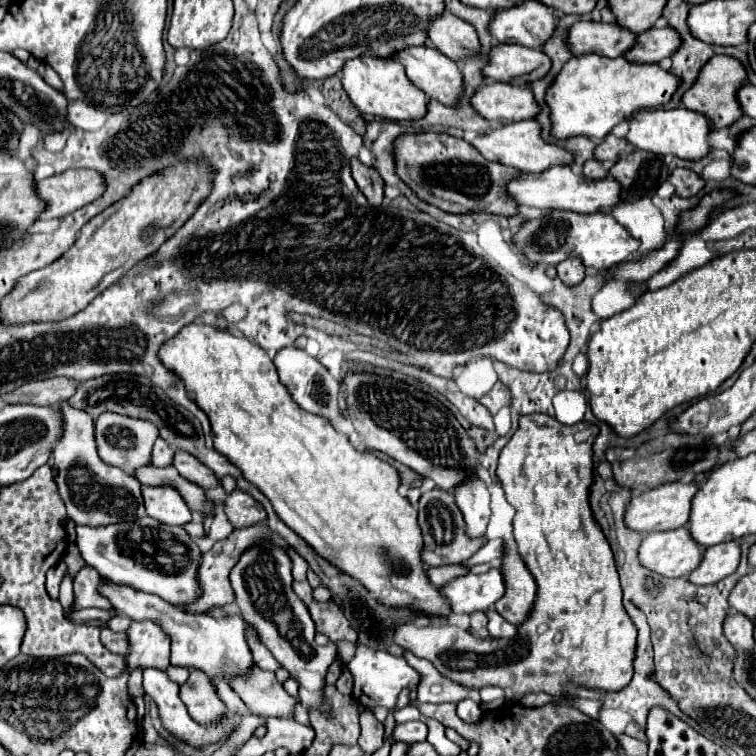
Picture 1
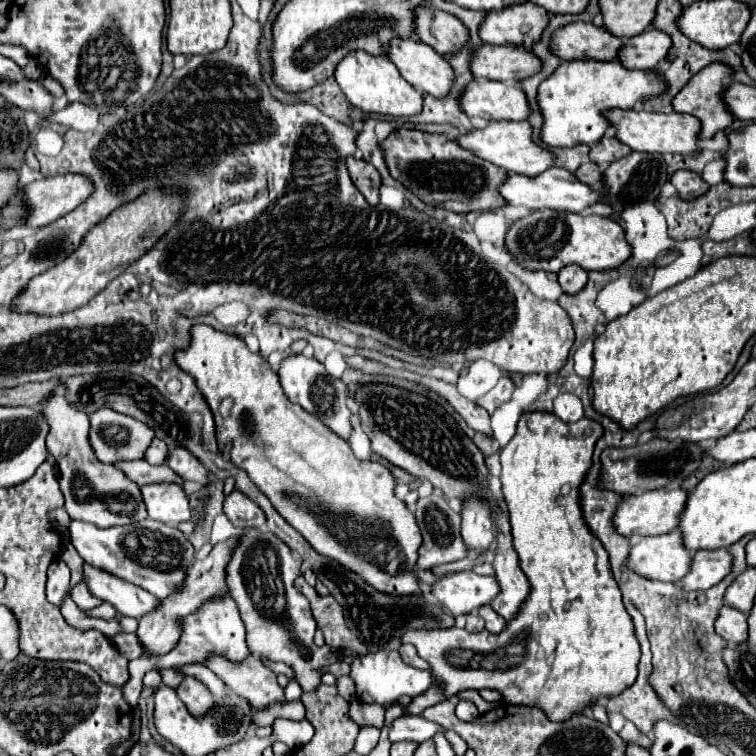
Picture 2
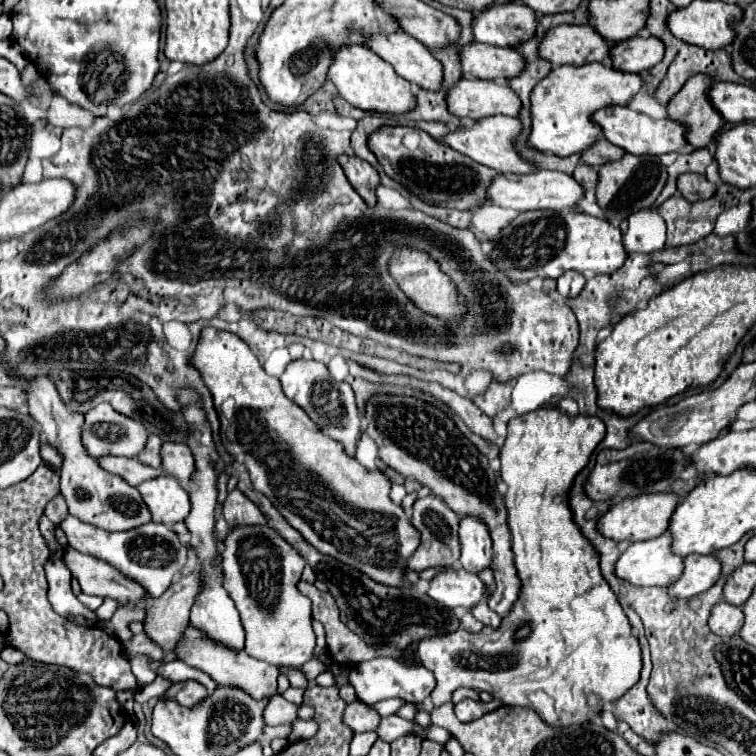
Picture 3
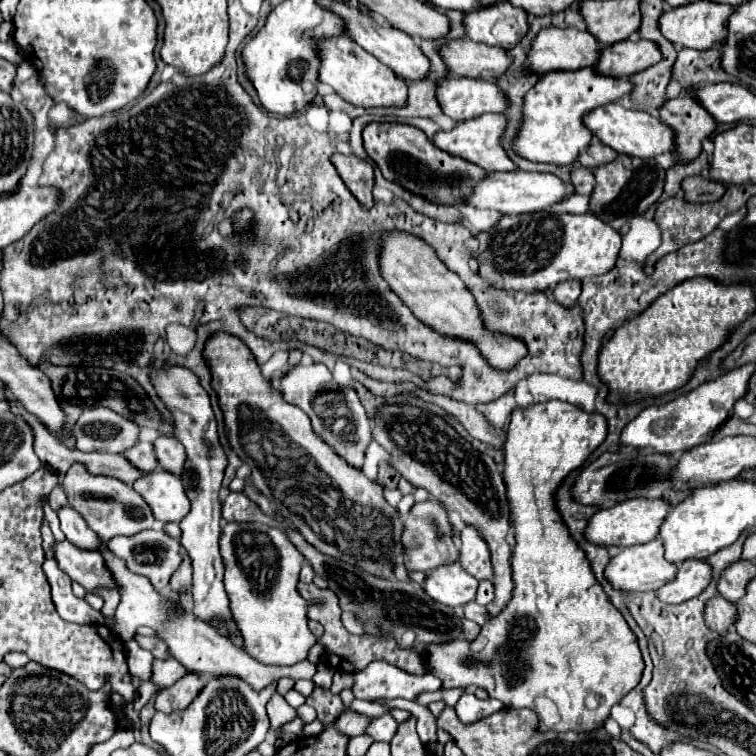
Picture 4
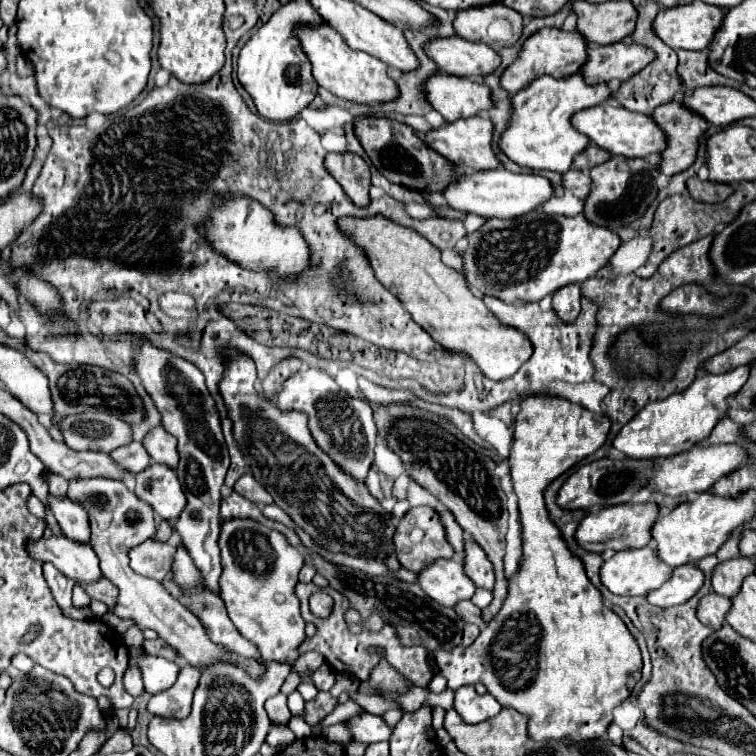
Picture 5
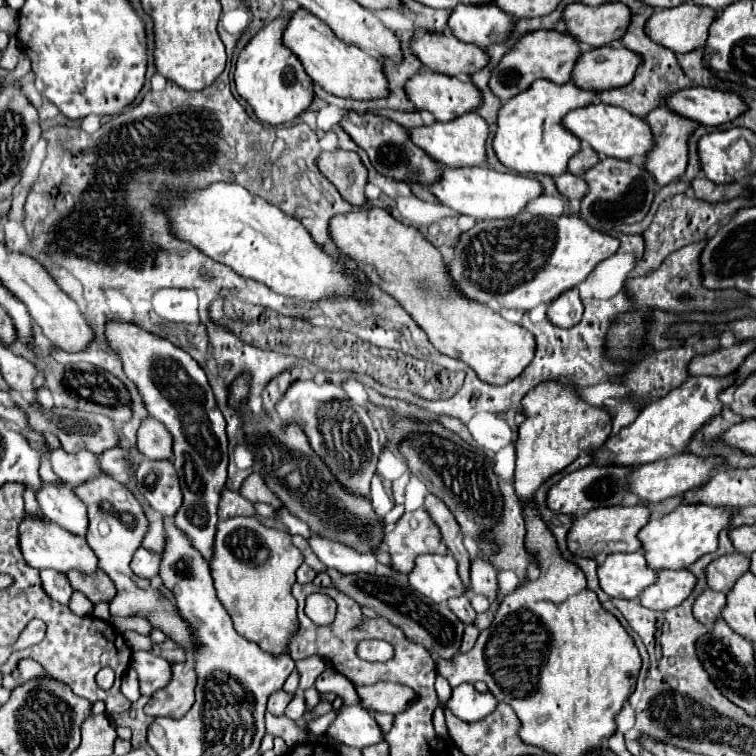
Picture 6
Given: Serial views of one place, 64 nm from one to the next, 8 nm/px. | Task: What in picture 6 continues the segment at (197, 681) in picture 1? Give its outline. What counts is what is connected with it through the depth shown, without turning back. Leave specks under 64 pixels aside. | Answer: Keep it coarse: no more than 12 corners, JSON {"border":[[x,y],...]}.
{"border":[[172,664],[168,686],[150,696],[148,716],[182,718],[194,704],[196,674]]}

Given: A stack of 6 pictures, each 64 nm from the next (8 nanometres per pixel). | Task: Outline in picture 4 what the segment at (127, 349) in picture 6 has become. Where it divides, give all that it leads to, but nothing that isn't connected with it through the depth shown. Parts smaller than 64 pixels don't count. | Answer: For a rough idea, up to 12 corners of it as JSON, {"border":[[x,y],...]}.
{"border":[[180,366],[152,368],[186,450],[192,504],[180,544],[192,558],[194,614],[228,610],[218,550],[226,452],[210,396]]}

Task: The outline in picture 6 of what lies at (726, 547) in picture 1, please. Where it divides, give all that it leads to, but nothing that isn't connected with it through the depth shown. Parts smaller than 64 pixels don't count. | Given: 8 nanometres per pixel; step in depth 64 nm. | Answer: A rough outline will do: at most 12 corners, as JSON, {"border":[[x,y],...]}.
{"border":[[688,570],[660,572],[640,594],[644,608],[664,612],[690,596]]}

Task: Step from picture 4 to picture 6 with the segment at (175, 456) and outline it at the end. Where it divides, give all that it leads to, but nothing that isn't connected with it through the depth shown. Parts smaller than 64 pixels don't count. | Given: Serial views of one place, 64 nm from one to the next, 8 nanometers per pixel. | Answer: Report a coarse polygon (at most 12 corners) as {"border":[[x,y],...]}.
{"border":[[144,418],[136,448],[150,460],[172,456],[172,436],[154,418]]}

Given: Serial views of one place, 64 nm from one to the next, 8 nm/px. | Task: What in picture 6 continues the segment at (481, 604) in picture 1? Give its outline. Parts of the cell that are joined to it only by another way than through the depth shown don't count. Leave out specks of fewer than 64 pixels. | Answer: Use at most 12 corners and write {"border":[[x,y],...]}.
{"border":[[450,554],[418,556],[408,584],[434,602],[466,594]]}

